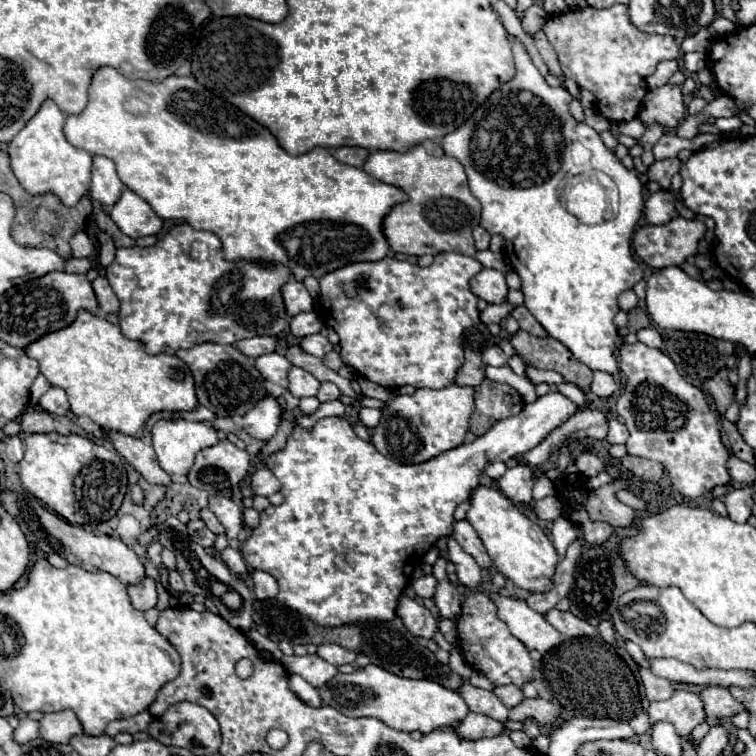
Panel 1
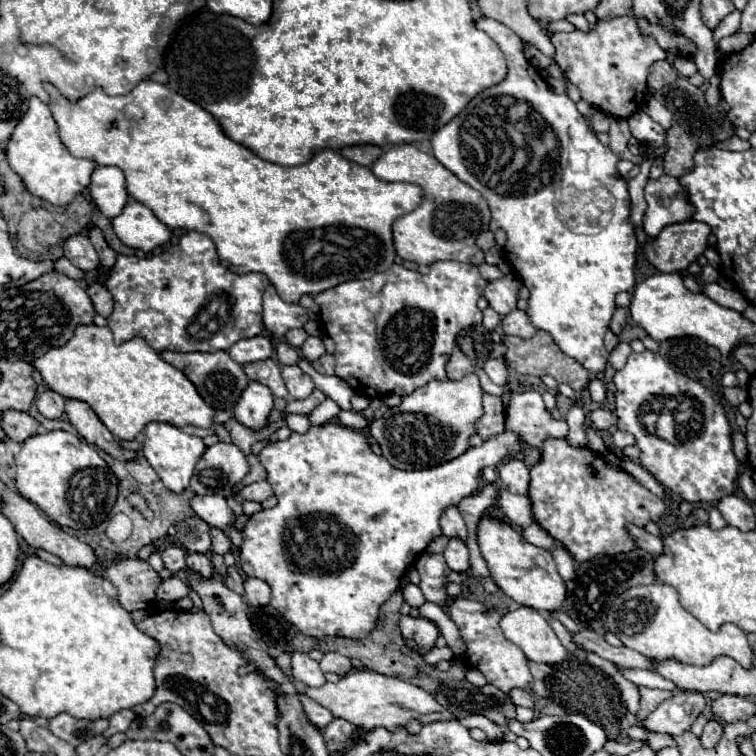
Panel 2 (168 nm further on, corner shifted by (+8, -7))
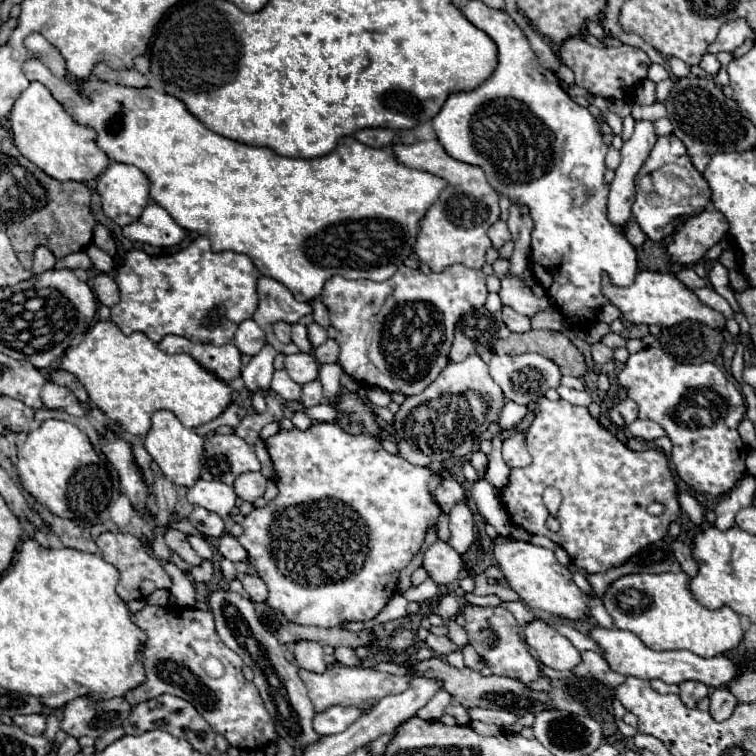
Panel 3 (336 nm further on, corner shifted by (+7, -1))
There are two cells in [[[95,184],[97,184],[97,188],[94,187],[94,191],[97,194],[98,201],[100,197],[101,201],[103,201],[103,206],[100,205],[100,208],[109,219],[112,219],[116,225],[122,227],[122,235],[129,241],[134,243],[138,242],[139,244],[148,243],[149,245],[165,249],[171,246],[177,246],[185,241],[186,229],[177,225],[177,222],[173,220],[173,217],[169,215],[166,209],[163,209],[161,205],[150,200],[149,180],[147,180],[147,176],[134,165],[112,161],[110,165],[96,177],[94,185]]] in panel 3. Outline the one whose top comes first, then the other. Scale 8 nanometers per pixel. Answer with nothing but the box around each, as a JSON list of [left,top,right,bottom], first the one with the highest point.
[[94,161,151,227],[122,201,186,249]]

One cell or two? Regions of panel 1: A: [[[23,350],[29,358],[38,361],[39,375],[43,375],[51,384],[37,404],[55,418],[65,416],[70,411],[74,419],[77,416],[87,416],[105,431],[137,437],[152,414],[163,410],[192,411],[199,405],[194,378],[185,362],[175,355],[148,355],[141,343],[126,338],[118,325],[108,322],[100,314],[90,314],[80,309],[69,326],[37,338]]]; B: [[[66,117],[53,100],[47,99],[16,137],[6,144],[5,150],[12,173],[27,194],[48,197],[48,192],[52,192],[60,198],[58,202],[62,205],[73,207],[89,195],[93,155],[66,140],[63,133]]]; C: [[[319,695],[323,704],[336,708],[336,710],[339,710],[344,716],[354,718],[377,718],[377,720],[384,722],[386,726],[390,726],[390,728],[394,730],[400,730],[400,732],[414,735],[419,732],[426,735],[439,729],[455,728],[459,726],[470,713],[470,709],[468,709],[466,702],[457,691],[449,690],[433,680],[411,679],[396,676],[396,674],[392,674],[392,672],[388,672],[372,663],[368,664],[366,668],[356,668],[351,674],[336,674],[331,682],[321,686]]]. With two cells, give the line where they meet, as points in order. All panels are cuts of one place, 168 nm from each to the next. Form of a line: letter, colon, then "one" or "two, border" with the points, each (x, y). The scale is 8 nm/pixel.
A: two, border (51, 386), (55, 385), (63, 389), (68, 398), (70, 410)
B: one
C: one

